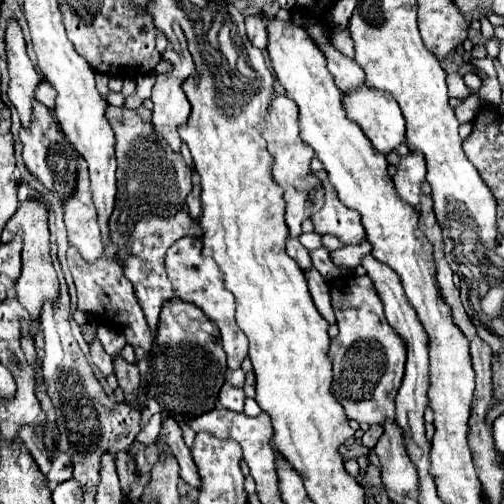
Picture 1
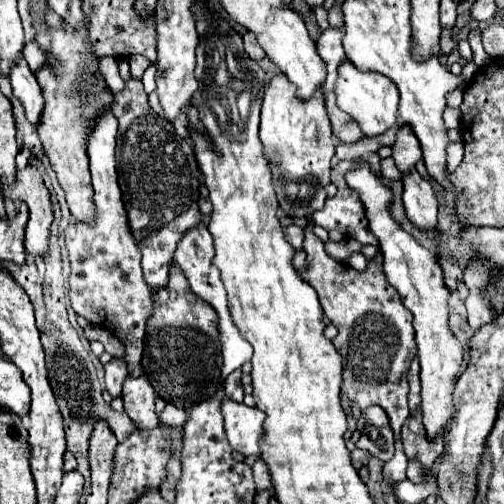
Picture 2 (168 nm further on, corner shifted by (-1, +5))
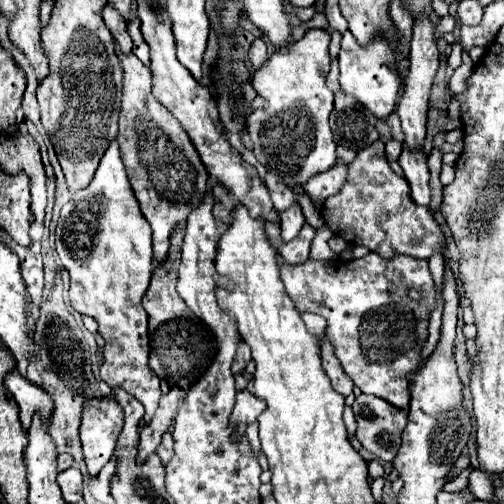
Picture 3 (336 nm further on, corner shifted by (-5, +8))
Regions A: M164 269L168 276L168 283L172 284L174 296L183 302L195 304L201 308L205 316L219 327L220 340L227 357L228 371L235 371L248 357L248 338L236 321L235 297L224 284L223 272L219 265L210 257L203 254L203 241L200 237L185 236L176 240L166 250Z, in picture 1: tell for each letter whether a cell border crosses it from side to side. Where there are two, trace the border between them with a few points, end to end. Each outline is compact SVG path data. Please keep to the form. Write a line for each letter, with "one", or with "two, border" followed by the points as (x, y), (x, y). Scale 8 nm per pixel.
A: one

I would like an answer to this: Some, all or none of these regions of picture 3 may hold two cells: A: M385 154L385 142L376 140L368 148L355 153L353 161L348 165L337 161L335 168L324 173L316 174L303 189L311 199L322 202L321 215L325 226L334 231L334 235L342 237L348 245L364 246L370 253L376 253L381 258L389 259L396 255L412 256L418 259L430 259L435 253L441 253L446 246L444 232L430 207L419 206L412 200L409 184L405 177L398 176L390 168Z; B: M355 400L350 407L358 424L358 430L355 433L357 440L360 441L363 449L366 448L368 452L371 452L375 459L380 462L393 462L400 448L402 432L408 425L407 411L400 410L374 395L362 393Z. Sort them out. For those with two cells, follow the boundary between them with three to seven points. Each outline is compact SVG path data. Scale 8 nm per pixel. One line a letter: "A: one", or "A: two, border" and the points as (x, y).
A: two, border (347, 165), (346, 179), (343, 185), (338, 191), (321, 201)
B: one

